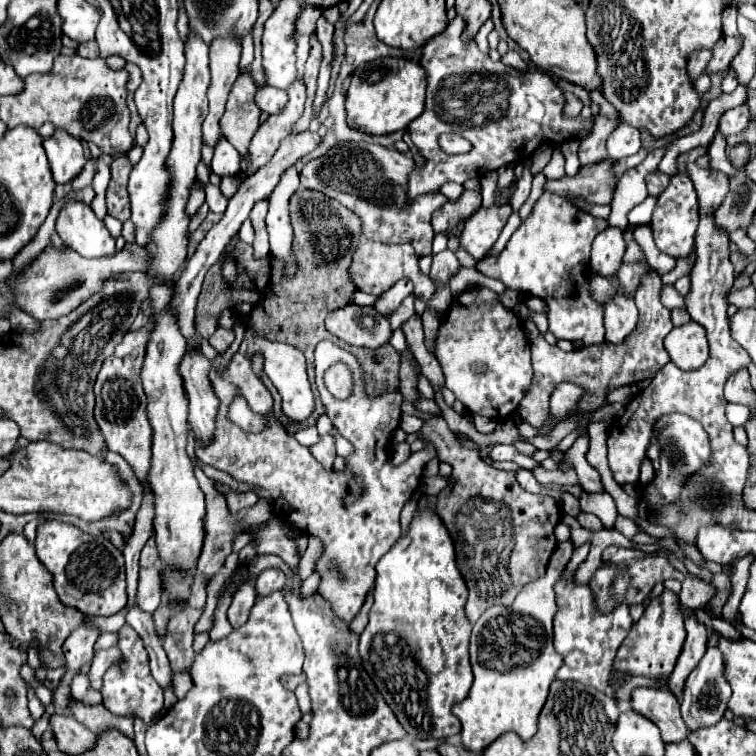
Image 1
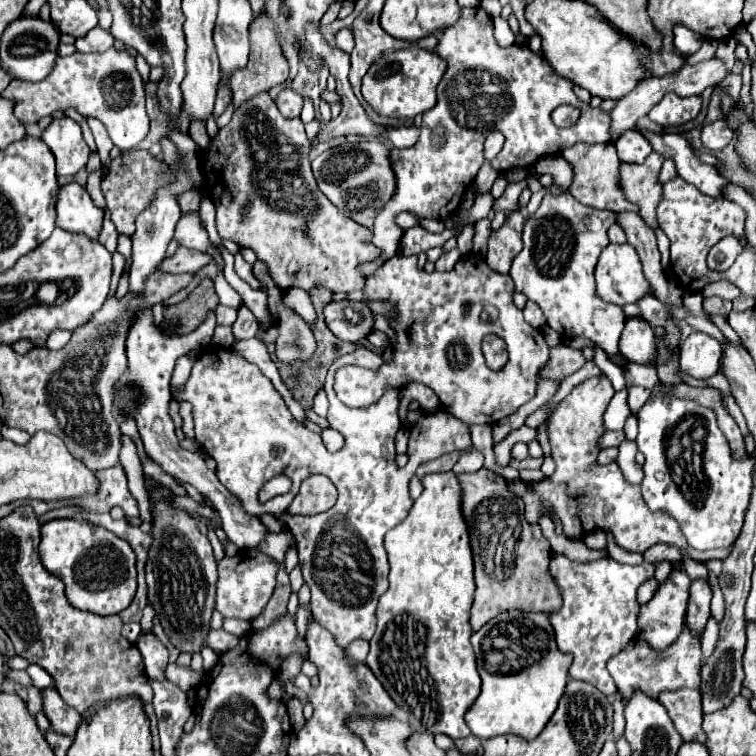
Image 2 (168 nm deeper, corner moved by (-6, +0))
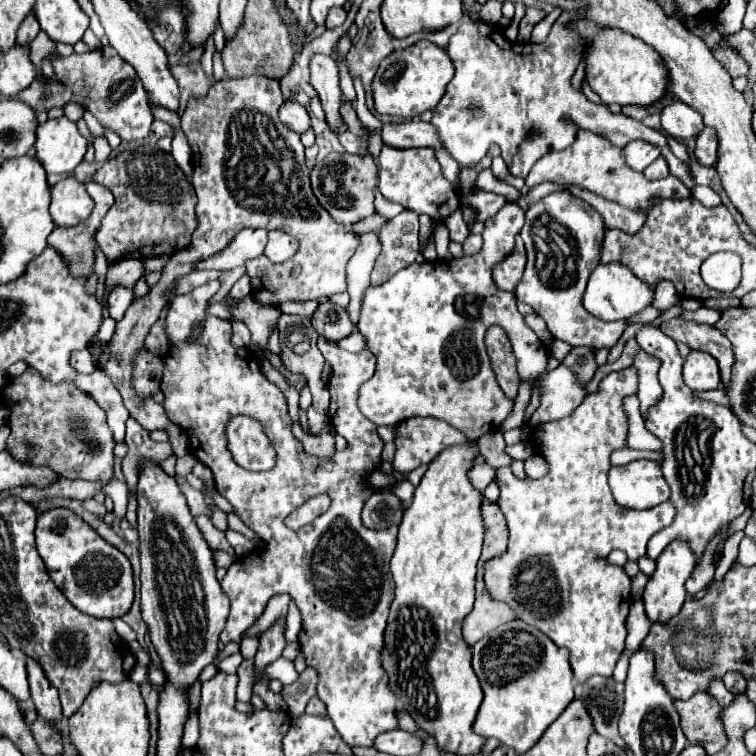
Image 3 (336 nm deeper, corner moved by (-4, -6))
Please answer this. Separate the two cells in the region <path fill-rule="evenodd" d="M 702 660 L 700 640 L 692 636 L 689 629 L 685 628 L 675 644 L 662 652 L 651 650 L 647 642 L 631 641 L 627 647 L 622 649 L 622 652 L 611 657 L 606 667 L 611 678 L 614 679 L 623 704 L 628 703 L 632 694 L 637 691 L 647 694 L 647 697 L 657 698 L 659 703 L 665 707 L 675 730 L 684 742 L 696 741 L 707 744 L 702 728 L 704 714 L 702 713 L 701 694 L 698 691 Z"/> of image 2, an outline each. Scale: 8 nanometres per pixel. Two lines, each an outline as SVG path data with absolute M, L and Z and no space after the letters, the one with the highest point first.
M685 628L675 644L662 652L651 650L647 642L631 641L627 647L622 649L622 652L611 657L606 667L611 678L614 679L622 703L626 704L630 701L632 694L637 691L647 694L647 697L657 698L659 693L666 690L698 689L701 681L702 660L700 640L692 636L689 629Z
M683 688L678 691L663 691L657 696L673 722L675 730L684 742L696 741L707 744L703 732L701 694L698 689Z

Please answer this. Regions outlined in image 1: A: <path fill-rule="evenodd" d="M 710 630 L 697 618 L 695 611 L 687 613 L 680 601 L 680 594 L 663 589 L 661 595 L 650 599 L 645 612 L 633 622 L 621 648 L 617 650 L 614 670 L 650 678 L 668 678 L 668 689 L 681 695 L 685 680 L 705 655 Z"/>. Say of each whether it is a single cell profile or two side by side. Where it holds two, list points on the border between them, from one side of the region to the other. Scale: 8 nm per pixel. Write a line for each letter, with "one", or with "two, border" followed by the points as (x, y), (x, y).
A: two, border (687, 613), (683, 620), (685, 638), (668, 678)

